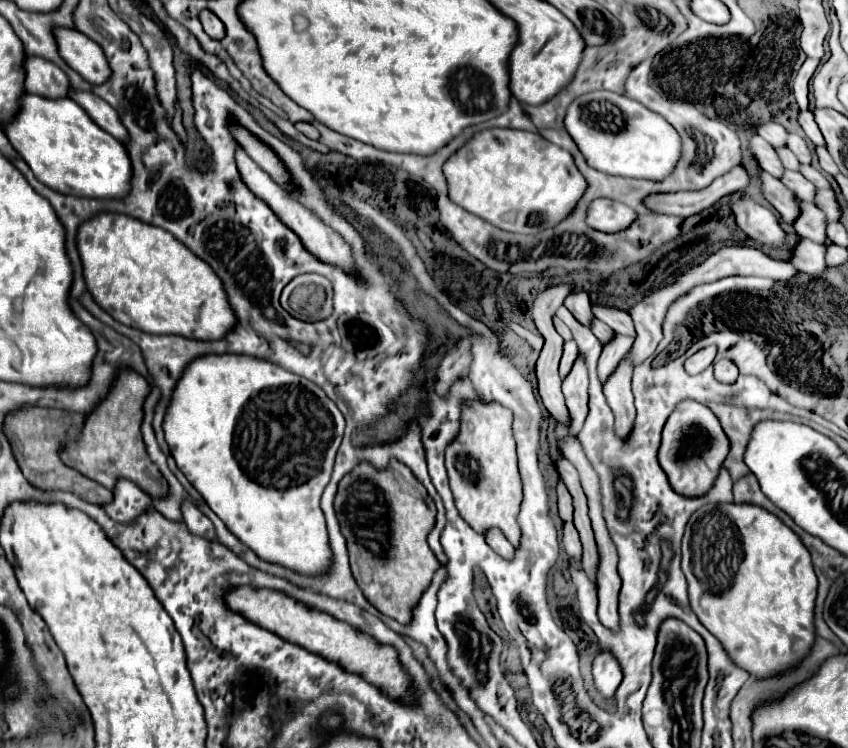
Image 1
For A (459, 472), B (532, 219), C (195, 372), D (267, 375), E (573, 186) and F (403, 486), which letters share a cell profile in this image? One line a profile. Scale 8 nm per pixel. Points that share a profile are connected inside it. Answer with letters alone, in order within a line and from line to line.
A
B E
C D
F

